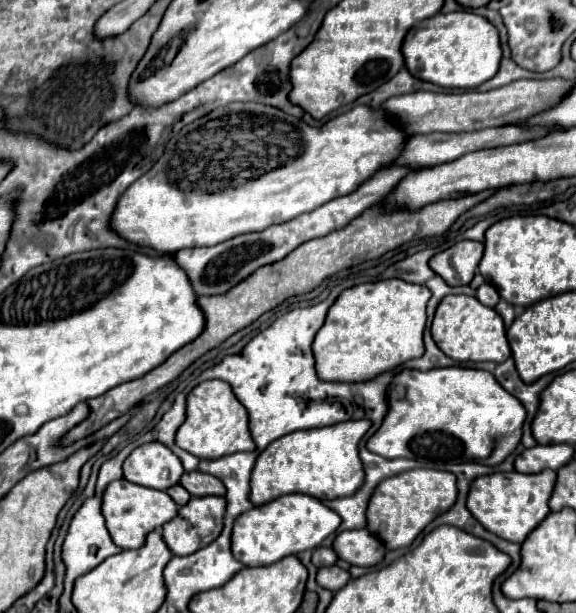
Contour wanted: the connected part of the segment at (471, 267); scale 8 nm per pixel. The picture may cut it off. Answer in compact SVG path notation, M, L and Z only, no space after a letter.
M459 241L453 247L431 257L429 267L445 279L447 285L467 285L483 255L483 243Z

